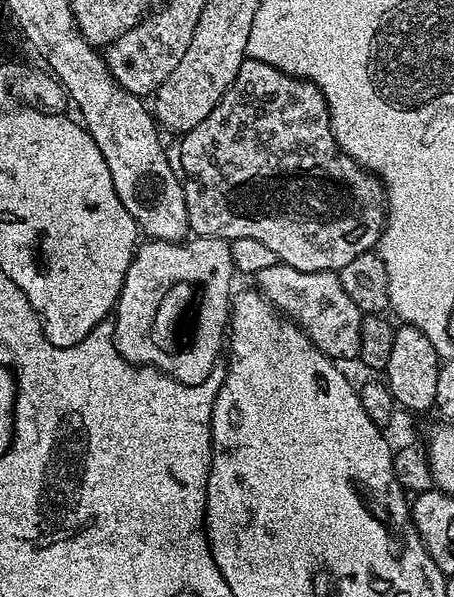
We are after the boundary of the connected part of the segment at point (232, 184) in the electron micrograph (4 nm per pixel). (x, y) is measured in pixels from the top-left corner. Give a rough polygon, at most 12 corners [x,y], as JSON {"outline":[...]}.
{"outline":[[246,57],[180,139],[189,230],[340,273],[387,200],[311,81]]}

